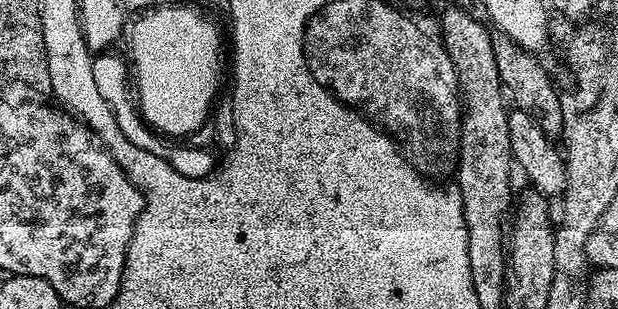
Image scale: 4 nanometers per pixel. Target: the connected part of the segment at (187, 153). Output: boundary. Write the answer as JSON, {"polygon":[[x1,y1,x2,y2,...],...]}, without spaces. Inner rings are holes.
{"polygon":[[102,53,93,58,92,77,95,78,96,89,108,101,114,121,122,125,124,139,131,141,132,145,136,145,137,148,144,149,145,152,153,153,162,160,168,161,175,174,189,179,209,178,215,170,213,157,200,149,166,145,164,143,166,141,151,130,140,116,130,84,130,69,127,62,124,63,120,58,110,54,112,53]]}

